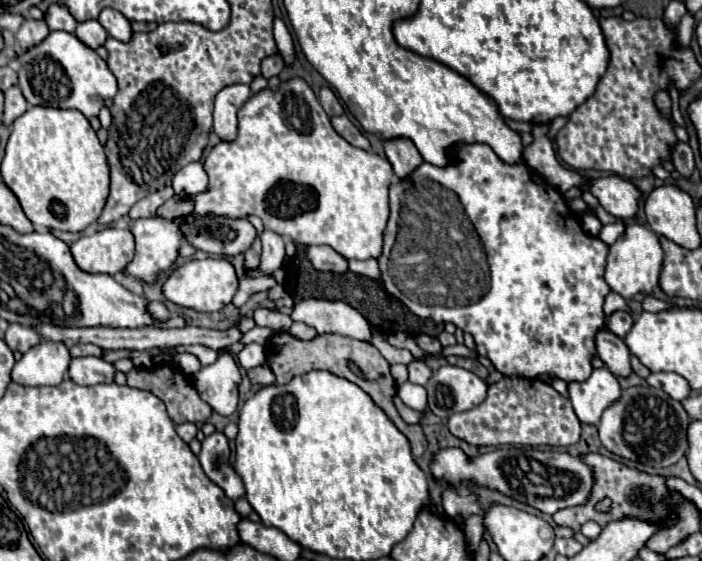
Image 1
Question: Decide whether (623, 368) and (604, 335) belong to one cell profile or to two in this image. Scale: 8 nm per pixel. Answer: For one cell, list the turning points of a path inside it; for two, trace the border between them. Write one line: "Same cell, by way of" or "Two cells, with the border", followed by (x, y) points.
Same cell, by way of (619, 343)

